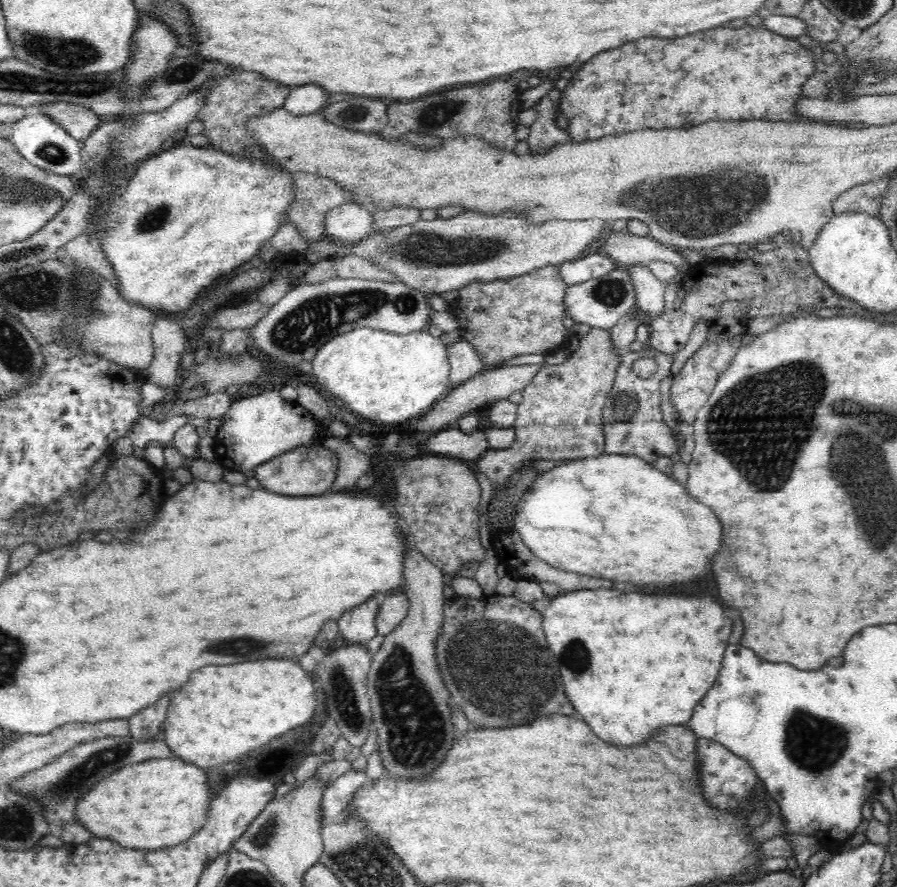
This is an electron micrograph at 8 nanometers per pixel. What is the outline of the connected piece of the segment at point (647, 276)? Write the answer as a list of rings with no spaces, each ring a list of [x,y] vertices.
[[[633,265],[625,268],[632,277],[636,288],[637,308],[646,322],[652,316],[660,318],[665,309],[664,293],[666,284],[658,281],[648,265]]]

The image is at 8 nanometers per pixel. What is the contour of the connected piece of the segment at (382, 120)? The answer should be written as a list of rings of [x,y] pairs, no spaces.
[[[352,98],[327,105],[321,112],[328,122],[336,126],[376,134],[387,125],[387,108],[384,102],[368,98]]]

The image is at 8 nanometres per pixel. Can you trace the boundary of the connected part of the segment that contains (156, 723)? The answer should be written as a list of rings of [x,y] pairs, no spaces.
[[[166,694],[154,706],[144,708],[136,716],[129,718],[130,736],[136,741],[156,741],[162,735],[162,724],[165,721],[170,696]]]

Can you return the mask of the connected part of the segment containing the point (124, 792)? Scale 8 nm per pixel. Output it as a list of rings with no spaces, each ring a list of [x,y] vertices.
[[[175,756],[154,758],[124,766],[118,772],[111,773],[92,792],[88,792],[84,800],[78,802],[75,813],[78,812],[78,822],[88,828],[96,838],[108,838],[112,842],[136,850],[162,850],[166,846],[176,846],[190,840],[206,824],[212,796],[214,794],[208,786],[208,776],[202,768],[188,764],[184,759]]]

